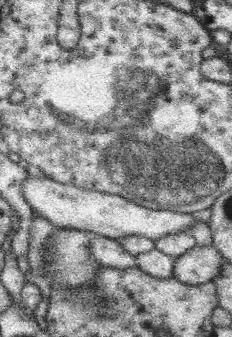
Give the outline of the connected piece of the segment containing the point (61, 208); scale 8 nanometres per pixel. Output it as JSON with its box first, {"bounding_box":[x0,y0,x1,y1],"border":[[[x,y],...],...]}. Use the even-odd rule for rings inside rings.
{"bounding_box":[22,173,199,240],"border":[[[29,173],[22,184],[22,195],[34,212],[47,218],[55,228],[76,228],[89,232],[90,235],[98,234],[112,239],[137,235],[157,240],[176,232],[187,233],[199,221],[191,213],[147,208],[124,196],[85,190],[72,184],[57,182],[47,176],[33,177]]]}

